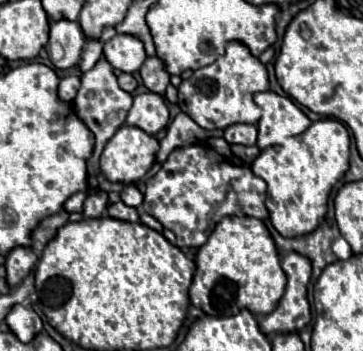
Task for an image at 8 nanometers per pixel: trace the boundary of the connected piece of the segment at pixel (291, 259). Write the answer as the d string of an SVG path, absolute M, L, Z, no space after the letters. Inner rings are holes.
M283 253L281 267L287 275L287 289L277 307L259 321L265 335L299 331L311 321L311 305L307 301L307 285L311 279L311 265L301 253Z

